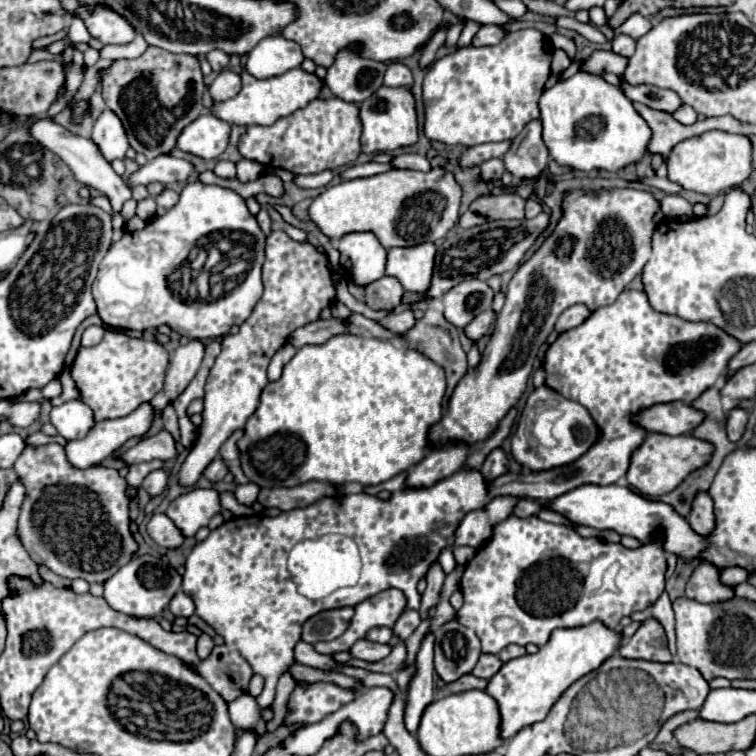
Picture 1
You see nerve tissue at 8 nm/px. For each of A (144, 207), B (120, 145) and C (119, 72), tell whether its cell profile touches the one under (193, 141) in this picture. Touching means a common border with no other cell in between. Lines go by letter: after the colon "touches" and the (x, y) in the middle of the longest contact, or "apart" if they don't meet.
A: apart
B: apart
C: touches (187, 126)

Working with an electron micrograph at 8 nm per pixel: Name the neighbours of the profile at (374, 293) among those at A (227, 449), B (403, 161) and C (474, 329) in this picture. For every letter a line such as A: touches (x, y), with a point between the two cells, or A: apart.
A: apart
B: apart
C: apart

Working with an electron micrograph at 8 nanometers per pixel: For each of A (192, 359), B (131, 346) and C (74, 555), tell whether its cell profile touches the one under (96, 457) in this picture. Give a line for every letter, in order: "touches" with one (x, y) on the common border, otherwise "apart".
A: touches (153, 409)
B: touches (124, 415)
C: touches (74, 465)

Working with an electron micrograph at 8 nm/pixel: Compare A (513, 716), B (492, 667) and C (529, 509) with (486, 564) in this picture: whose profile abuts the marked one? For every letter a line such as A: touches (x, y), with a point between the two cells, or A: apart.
A: touches (580, 626)
B: touches (489, 653)
C: touches (523, 517)

